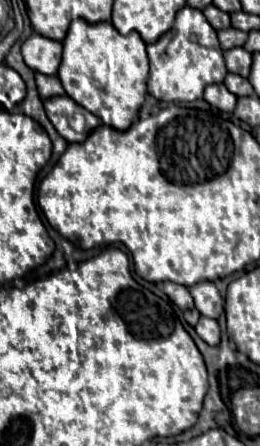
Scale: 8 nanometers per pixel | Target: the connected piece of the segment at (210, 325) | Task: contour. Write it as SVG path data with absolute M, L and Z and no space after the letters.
M200 317L198 325L196 325L196 333L210 345L210 347L216 347L220 343L220 327L214 319L208 319L208 317Z

